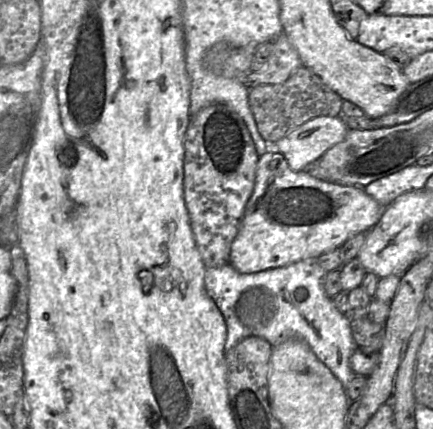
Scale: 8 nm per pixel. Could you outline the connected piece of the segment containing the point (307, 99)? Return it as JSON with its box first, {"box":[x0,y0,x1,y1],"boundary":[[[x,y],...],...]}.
{"box":[249,66,343,144],"boundary":[[[302,66],[283,83],[249,88],[249,104],[263,139],[274,144],[311,119],[319,116],[340,116],[343,99],[317,74]]]}

